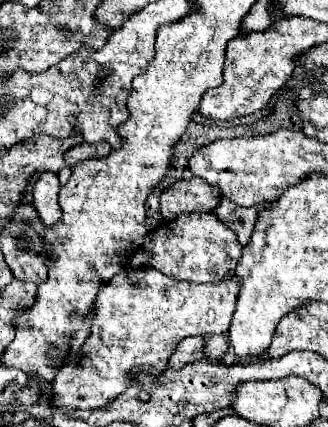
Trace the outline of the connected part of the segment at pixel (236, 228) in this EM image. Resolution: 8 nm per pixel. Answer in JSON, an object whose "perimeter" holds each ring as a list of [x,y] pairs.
{"perimeter":[[[222,197],[220,203],[216,205],[214,213],[216,213],[216,217],[220,217],[220,221],[224,221],[236,233],[236,239],[244,247],[244,245],[248,245],[248,237],[252,235],[258,213],[266,207],[270,207],[270,203],[242,207],[242,205],[236,205],[232,201],[226,201],[226,197]]]}

